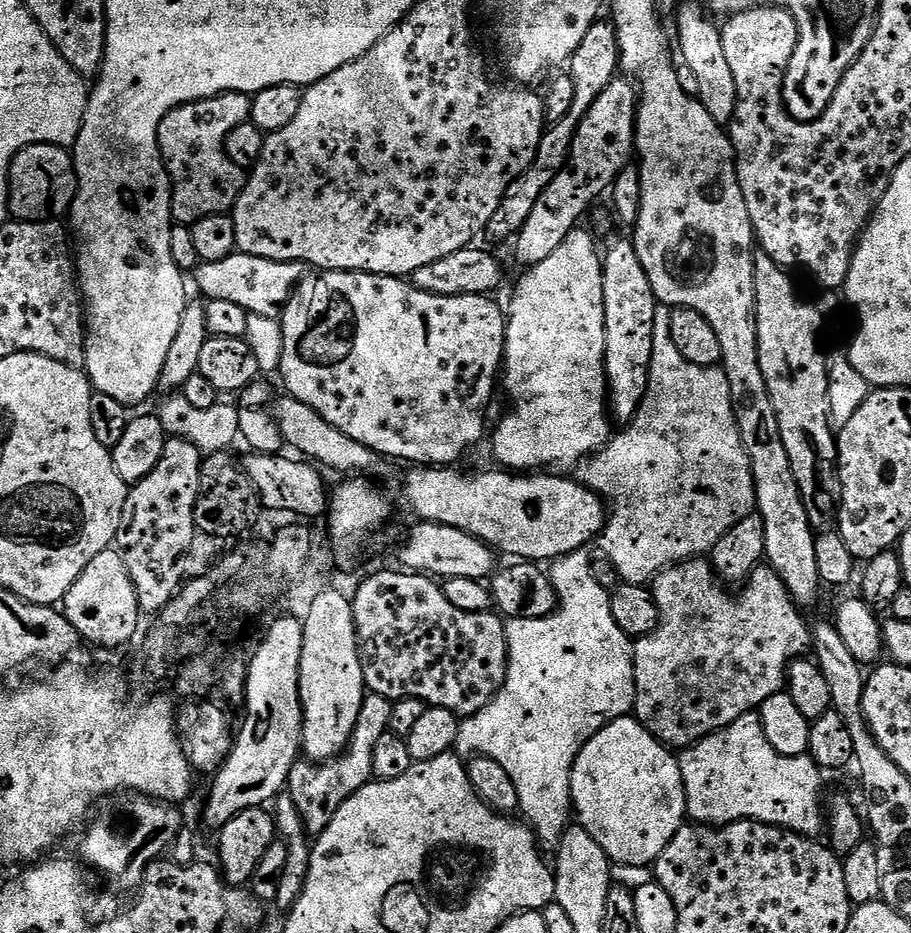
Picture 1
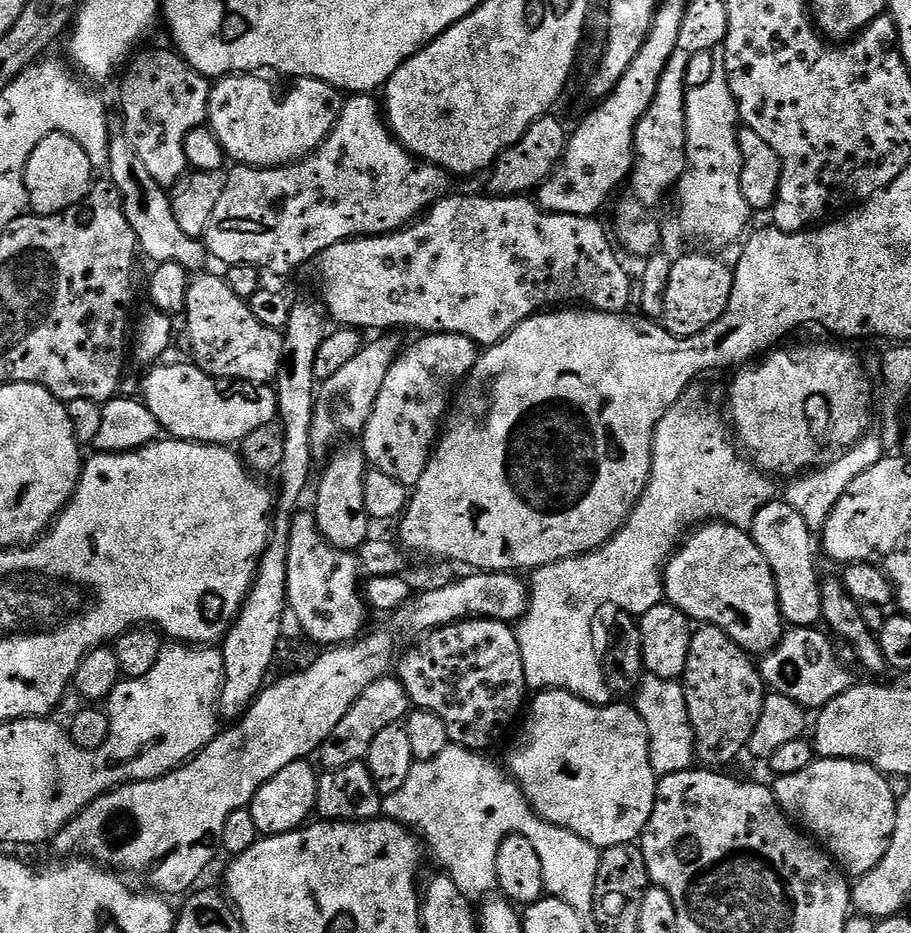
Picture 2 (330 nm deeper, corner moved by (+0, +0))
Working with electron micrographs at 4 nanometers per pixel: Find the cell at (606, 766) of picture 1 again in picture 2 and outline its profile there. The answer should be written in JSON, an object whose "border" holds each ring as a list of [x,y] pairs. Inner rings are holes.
{"border":[[[545,688],[537,691],[535,695],[531,697],[523,720],[519,725],[519,728],[521,727],[520,733],[518,733],[518,728],[518,731],[515,733],[515,736],[517,735],[516,741],[513,742],[512,749],[508,752],[506,771],[508,775],[515,780],[516,785],[524,792],[524,796],[528,799],[530,807],[532,807],[547,824],[553,824],[559,828],[570,830],[574,834],[578,834],[578,838],[590,842],[595,848],[603,850],[610,846],[637,843],[640,837],[644,835],[644,827],[646,826],[646,822],[650,822],[650,814],[656,805],[656,781],[658,777],[654,767],[654,757],[650,750],[650,742],[648,741],[648,727],[646,726],[646,722],[636,712],[635,707],[628,705],[627,708],[626,705],[615,704],[615,702],[609,703],[607,706],[591,704],[582,699],[581,696],[570,694],[565,688]]]}

